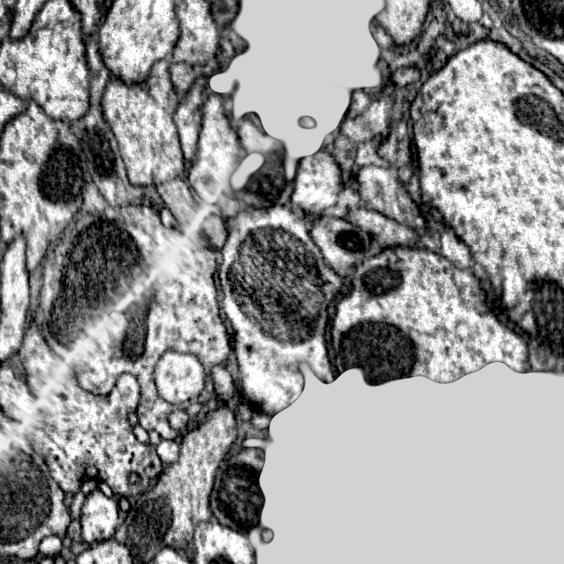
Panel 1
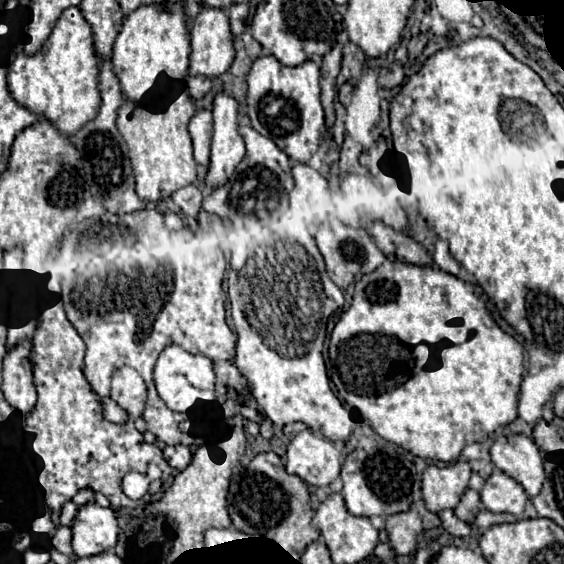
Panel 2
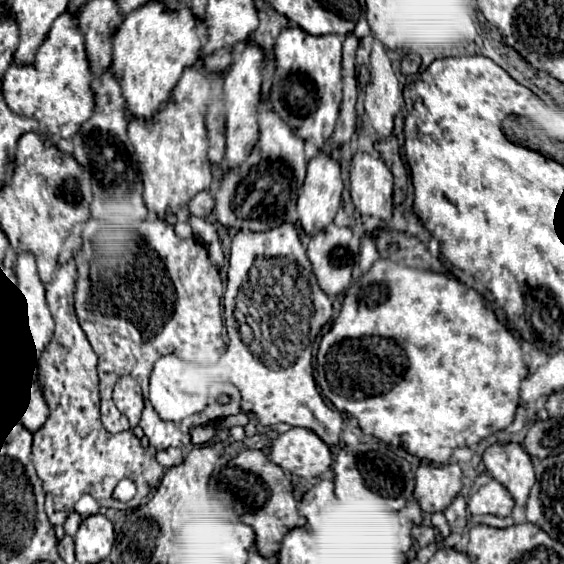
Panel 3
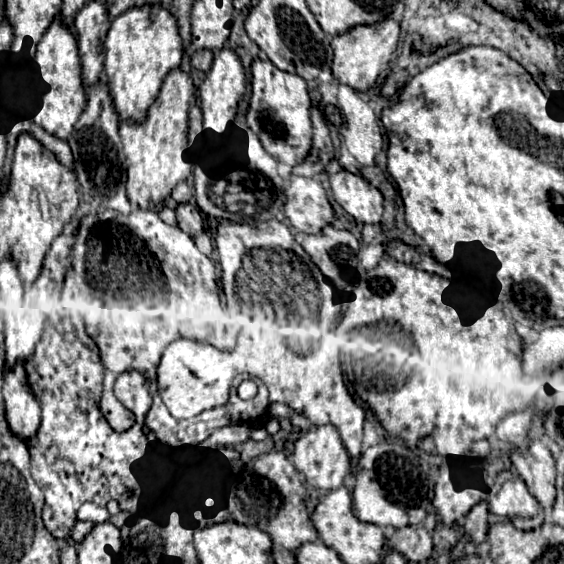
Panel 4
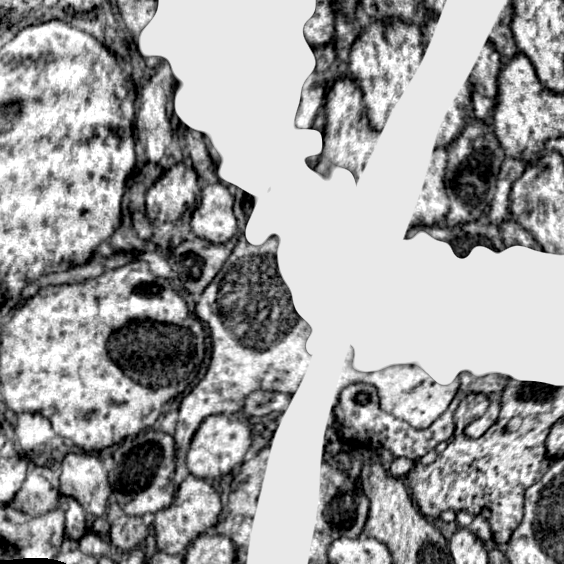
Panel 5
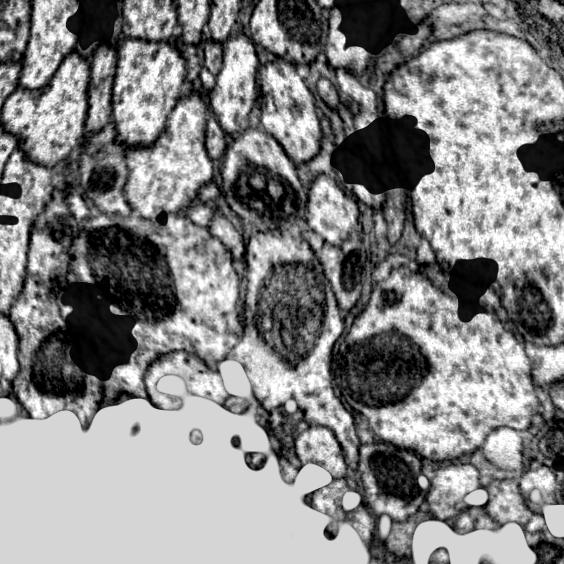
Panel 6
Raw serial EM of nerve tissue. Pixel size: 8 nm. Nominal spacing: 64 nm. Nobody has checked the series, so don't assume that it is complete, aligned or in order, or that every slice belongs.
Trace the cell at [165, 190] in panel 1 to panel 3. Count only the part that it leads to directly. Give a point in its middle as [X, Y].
[202, 206]

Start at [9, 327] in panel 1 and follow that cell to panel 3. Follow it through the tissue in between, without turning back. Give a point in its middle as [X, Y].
[34, 322]

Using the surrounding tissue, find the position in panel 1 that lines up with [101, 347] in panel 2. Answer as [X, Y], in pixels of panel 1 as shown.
[97, 355]

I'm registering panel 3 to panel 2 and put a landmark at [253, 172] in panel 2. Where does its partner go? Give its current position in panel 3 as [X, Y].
[266, 163]

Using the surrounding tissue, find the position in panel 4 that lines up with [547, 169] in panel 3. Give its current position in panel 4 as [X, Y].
[533, 174]

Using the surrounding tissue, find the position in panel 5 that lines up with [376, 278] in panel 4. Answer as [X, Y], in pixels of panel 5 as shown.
[156, 282]

